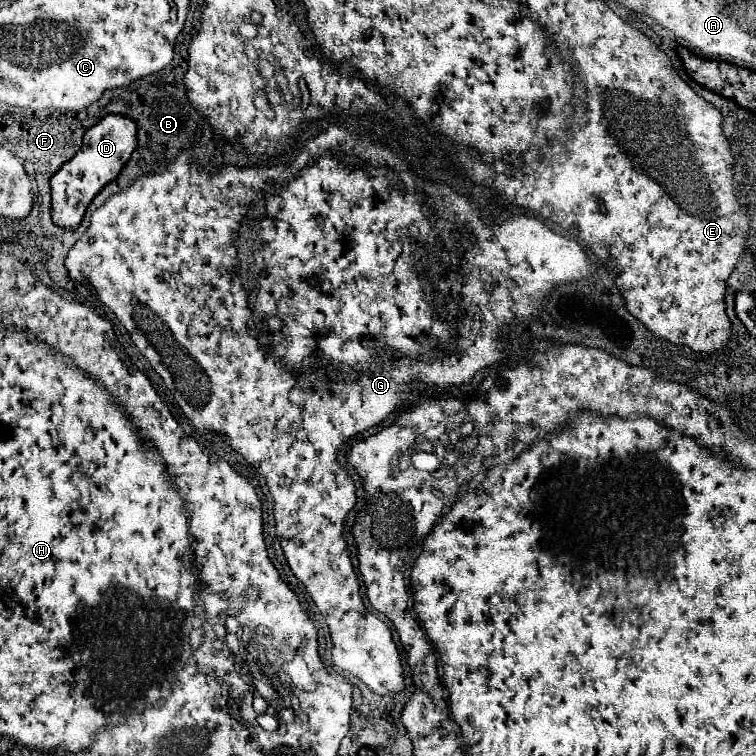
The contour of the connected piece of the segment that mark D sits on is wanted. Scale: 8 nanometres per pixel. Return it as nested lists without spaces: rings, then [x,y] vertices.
[[[108,115],[100,123],[90,127],[84,135],[82,149],[68,163],[64,163],[50,179],[52,221],[68,229],[78,227],[90,201],[98,195],[102,187],[106,187],[110,181],[118,177],[120,169],[130,159],[134,147],[136,147],[136,123],[132,123],[132,119],[120,115]]]

